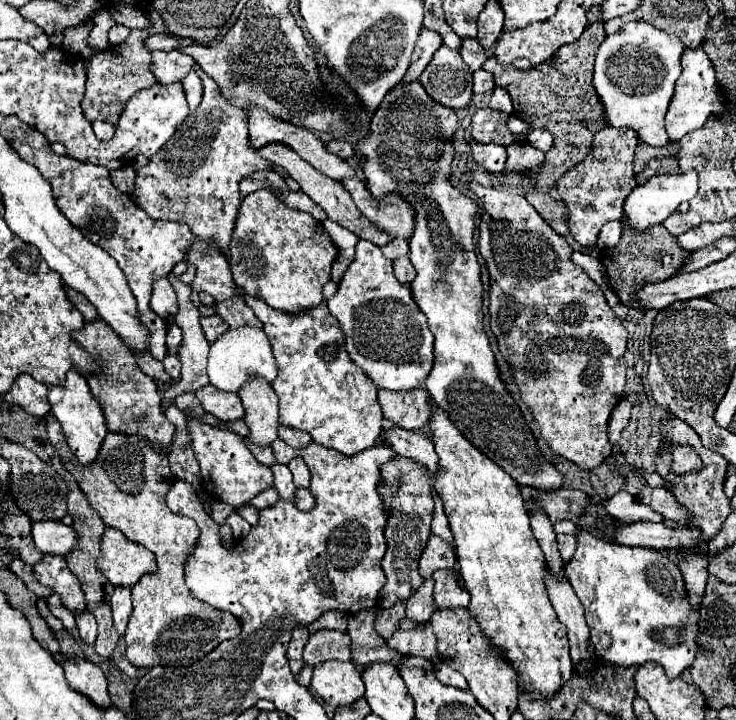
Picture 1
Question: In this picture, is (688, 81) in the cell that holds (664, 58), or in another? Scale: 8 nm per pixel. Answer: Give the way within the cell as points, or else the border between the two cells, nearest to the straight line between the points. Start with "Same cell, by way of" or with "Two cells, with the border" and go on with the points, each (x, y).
Two cells, with the border (670, 141), (665, 128), (665, 116), (675, 91), (676, 81), (681, 75), (679, 58), (682, 58), (685, 48)

